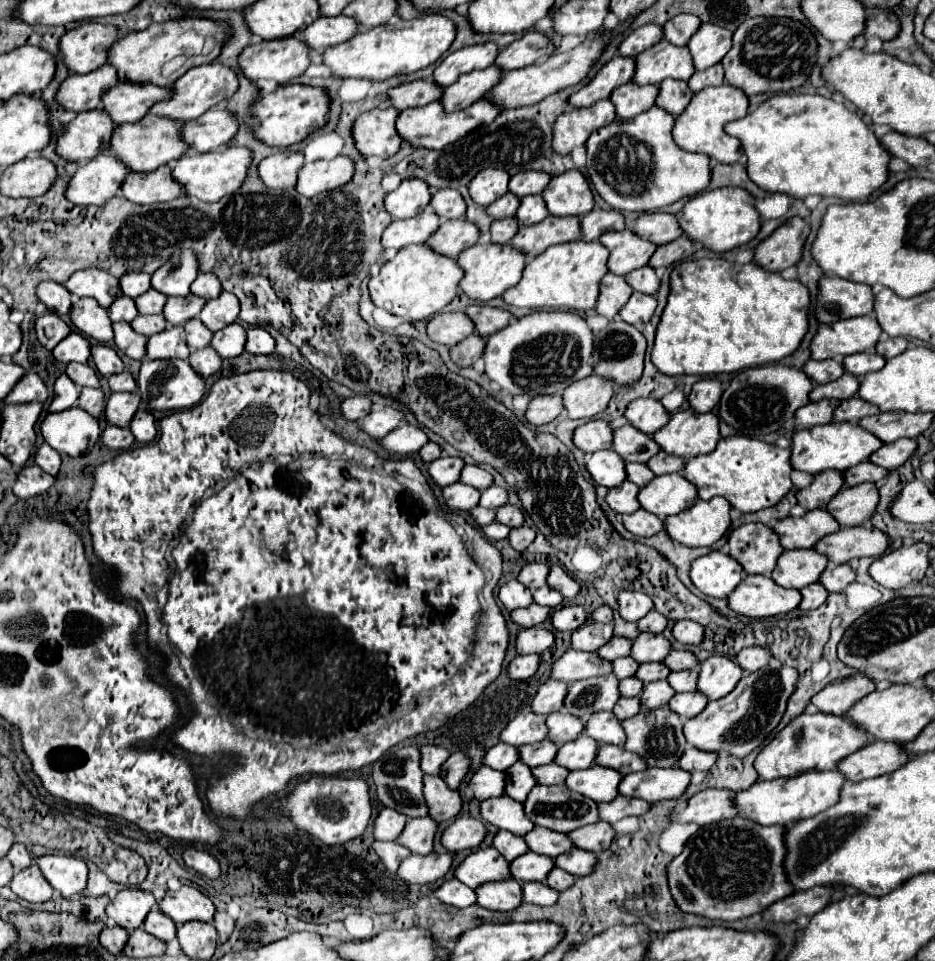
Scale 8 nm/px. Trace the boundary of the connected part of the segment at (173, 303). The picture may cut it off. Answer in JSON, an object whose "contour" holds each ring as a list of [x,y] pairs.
{"contour":[[[189,294],[189,296],[171,296],[163,308],[163,316],[169,324],[173,326],[179,326],[183,324],[185,320],[189,318],[195,318],[199,316],[201,308],[205,306],[207,300],[203,300],[201,296],[195,296],[195,294]]]}

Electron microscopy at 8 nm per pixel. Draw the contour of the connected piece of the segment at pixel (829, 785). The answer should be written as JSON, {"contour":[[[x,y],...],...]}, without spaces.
{"contour":[[[839,770],[831,772],[805,772],[803,776],[795,776],[791,780],[761,780],[755,782],[751,788],[737,792],[735,806],[739,808],[739,814],[757,822],[757,824],[785,824],[789,826],[803,820],[817,816],[819,812],[825,812],[827,808],[835,806],[839,802],[839,794],[847,778]]]}

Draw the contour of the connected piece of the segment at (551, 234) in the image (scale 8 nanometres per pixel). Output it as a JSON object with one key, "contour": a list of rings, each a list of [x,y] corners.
{"contour":[[[547,216],[543,222],[521,228],[511,244],[527,254],[527,258],[539,256],[549,246],[559,242],[571,242],[581,238],[581,220],[575,216]]]}

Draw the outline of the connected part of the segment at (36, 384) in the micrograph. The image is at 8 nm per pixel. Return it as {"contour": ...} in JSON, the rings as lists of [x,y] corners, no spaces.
{"contour":[[[27,372],[17,384],[15,388],[7,394],[5,404],[25,404],[25,402],[45,402],[47,400],[47,388],[43,384],[43,380],[39,378],[39,374],[35,372]]]}

